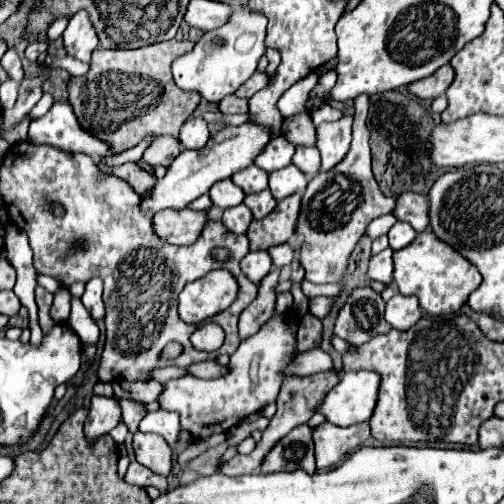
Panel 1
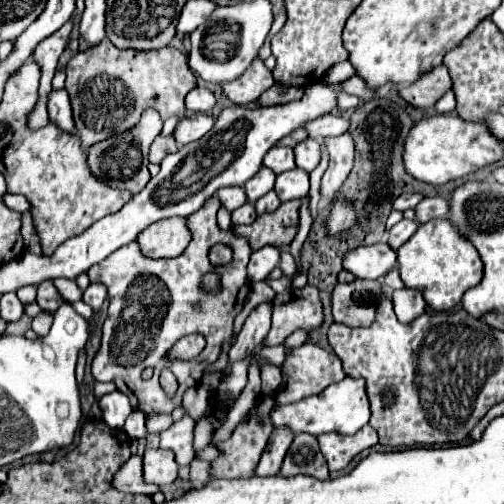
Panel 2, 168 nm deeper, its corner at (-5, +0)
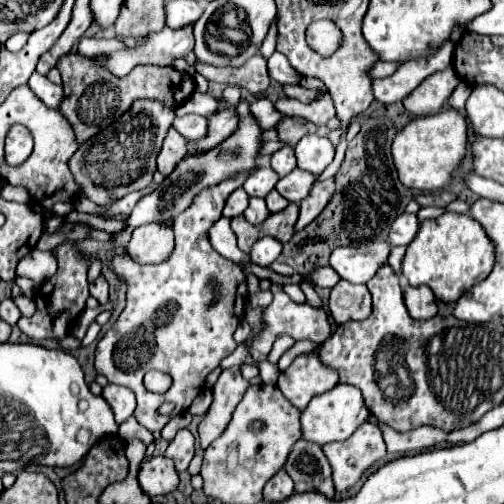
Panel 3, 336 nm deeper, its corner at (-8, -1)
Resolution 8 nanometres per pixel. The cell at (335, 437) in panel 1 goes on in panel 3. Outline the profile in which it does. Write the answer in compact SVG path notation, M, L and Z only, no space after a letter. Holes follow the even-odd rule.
M364 422L344 442L326 444L322 450L332 466L334 488L340 494L352 488L372 464L386 456L382 432L368 422Z

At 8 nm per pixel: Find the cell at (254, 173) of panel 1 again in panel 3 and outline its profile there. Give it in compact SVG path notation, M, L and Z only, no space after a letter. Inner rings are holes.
M258 168L244 182L244 190L248 196L264 198L276 186L276 182L278 182L278 174L272 168Z

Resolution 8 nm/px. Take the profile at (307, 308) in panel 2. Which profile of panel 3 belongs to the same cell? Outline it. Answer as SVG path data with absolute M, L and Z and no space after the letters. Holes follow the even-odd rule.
M274 282L270 286L270 292L272 292L274 298L272 298L270 306L264 308L264 328L248 340L248 352L252 354L254 360L266 360L266 356L272 350L274 338L278 334L290 334L294 340L314 340L318 344L322 344L322 342L328 340L328 336L332 334L332 322L328 320L328 316L326 316L324 310L316 310L310 304L296 304L282 290L282 286Z

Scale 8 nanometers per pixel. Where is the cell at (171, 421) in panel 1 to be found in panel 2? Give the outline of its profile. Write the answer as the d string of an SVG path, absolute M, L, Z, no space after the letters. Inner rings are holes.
M183 415L181 421L175 421L169 429L161 431L161 447L171 449L179 465L189 465L193 459L193 425L195 421L189 415Z

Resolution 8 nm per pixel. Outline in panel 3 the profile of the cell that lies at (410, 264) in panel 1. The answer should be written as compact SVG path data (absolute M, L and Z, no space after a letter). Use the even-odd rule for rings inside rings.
M404 212L390 228L390 242L392 246L408 246L402 260L402 274L408 278L408 282L412 286L430 286L434 296L442 302L456 302L468 288L482 282L494 266L494 244L484 228L468 214L446 212L436 220L420 222L416 214Z

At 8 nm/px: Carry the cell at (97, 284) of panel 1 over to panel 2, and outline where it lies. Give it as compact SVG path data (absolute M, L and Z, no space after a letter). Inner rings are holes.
M91 283L85 291L83 291L83 303L91 305L93 311L99 311L99 307L103 305L107 297L107 287L101 283Z

